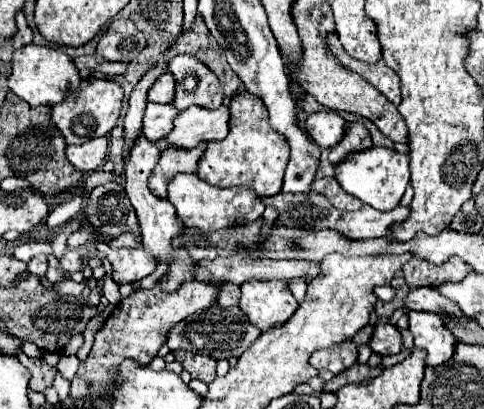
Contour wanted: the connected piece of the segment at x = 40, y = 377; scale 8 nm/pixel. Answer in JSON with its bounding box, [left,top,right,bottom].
[17,350,57,392]

